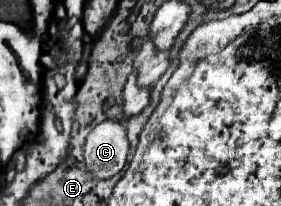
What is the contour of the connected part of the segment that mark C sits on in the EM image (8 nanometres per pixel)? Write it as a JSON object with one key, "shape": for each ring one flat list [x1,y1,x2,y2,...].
{"shape":[[107,119,99,123,87,137,83,157,87,169,93,177,109,179,119,173,129,155,129,137,127,129,117,119]]}

